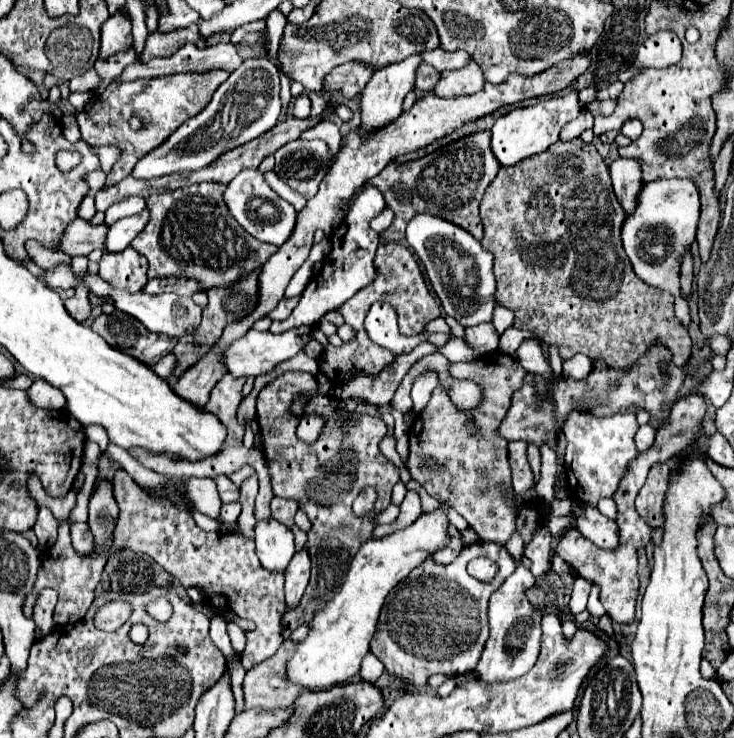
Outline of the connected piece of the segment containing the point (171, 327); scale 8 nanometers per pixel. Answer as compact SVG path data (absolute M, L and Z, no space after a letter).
M85 272L81 276L81 282L89 290L89 294L95 294L101 300L113 302L113 306L117 310L137 318L149 332L169 334L171 338L179 338L181 334L189 332L189 330L195 330L197 322L201 322L201 308L191 298L183 298L183 296L177 296L177 294L171 294L171 292L165 292L165 294L141 294L141 292L131 294L131 292L113 288L99 274L91 274L91 272Z

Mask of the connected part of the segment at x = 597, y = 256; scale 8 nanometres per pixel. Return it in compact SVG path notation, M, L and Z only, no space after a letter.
M575 138L571 142L555 142L543 154L537 154L537 156L521 162L521 166L513 166L513 168L503 166L499 170L497 178L487 188L485 198L481 200L481 220L483 220L481 244L485 246L485 250L491 250L495 256L495 268L493 270L495 270L495 278L497 278L497 300L499 300L499 304L503 304L505 308L515 312L515 324L513 324L515 328L529 330L539 340L543 340L547 344L555 344L559 348L563 360L581 352L581 354L587 354L591 360L603 358L613 368L625 368L625 366L637 362L637 358L641 358L641 354L645 354L645 350L649 346L653 346L657 340L661 340L661 343L671 350L673 361L677 366L683 367L689 360L691 355L690 340L675 330L685 328L673 312L673 296L669 292L651 288L649 284L641 282L641 278L637 278L637 274L633 274L629 260L625 258L625 252L621 250L621 236L619 234L621 234L621 222L625 220L625 210L613 194L609 168L593 144L585 144L579 138Z

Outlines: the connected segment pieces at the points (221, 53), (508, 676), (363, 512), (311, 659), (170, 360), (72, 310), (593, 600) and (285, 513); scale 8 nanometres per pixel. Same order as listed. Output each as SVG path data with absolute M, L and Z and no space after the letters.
M209 42L207 48L197 48L195 44L185 44L169 58L153 58L147 64L133 62L129 64L115 82L141 80L167 76L177 72L209 72L209 70L227 70L233 72L241 66L241 58L237 58L237 46L231 42Z
M515 530L511 538L505 542L507 552L519 563L515 572L505 578L505 582L493 592L489 598L489 620L491 620L491 636L483 650L483 656L475 668L475 676L479 676L485 682L497 682L497 680L515 680L529 672L533 664L537 662L539 654L539 642L541 642L541 614L535 610L529 600L526 591L536 584L532 573L521 562L523 555L523 538Z
M373 488L361 490L361 494L355 500L355 516L367 516L375 508L375 500L377 500L377 494Z
M433 510L431 514L419 516L417 522L405 530L381 540L367 540L355 554L339 592L315 612L313 620L309 622L307 638L297 644L295 654L285 664L289 682L301 688L317 690L331 688L347 682L347 678L353 678L359 672L363 656L369 652L369 642L375 634L377 614L381 612L385 596L397 586L399 580L407 578L415 566L447 544L447 526L449 520L445 512Z
M167 354L163 360L159 360L155 366L153 366L153 372L161 378L167 378L169 376L169 370L175 366L175 358L171 354Z
M77 286L75 296L65 302L65 308L77 322L85 322L89 318L89 314L91 314L89 294L85 294L85 290L81 290L81 286Z
M597 584L592 585L586 609L592 617L599 618L606 614L606 611L600 602L600 588Z
M275 496L269 506L271 506L271 516L277 518L279 522L283 522L287 528L291 528L293 534L297 536L297 540L305 538L305 534L295 526L295 520L293 520L293 516L295 516L295 512L297 512L297 508L299 508L299 502L295 502L295 500L285 500L285 498L277 498L277 496Z

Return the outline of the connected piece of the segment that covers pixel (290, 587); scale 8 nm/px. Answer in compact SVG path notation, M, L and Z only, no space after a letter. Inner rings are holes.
M301 550L293 556L285 570L285 604L287 608L295 608L303 598L303 592L309 582L309 568L311 560L307 550Z

